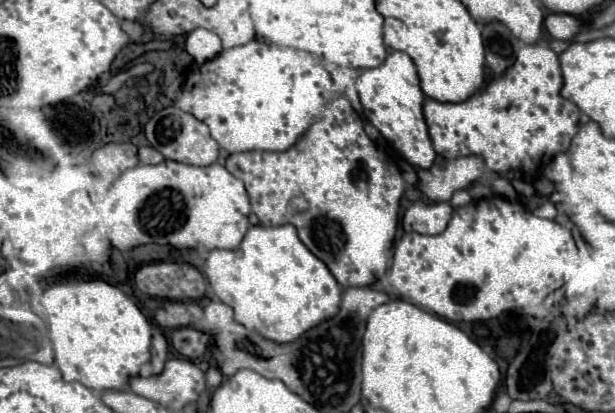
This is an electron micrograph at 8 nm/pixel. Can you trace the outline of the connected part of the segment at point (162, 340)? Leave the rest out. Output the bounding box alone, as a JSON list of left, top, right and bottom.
[151,331,169,373]

